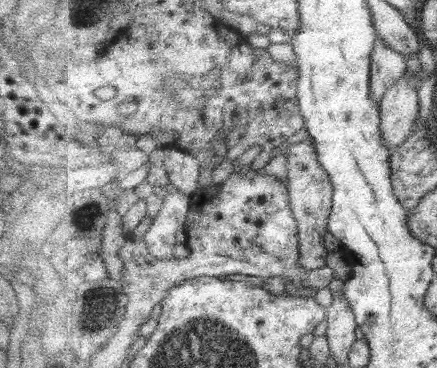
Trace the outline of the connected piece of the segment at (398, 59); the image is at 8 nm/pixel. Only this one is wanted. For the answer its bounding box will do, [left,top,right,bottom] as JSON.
[371,41,406,104]

